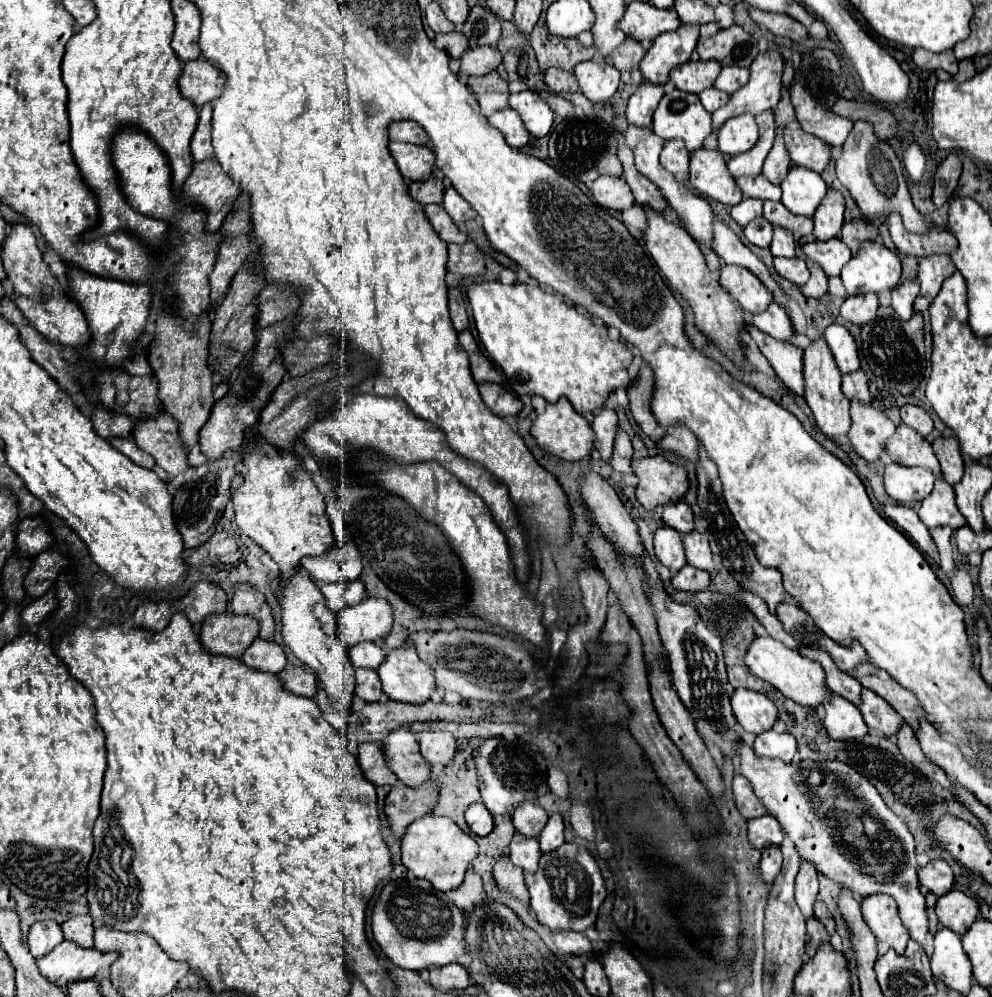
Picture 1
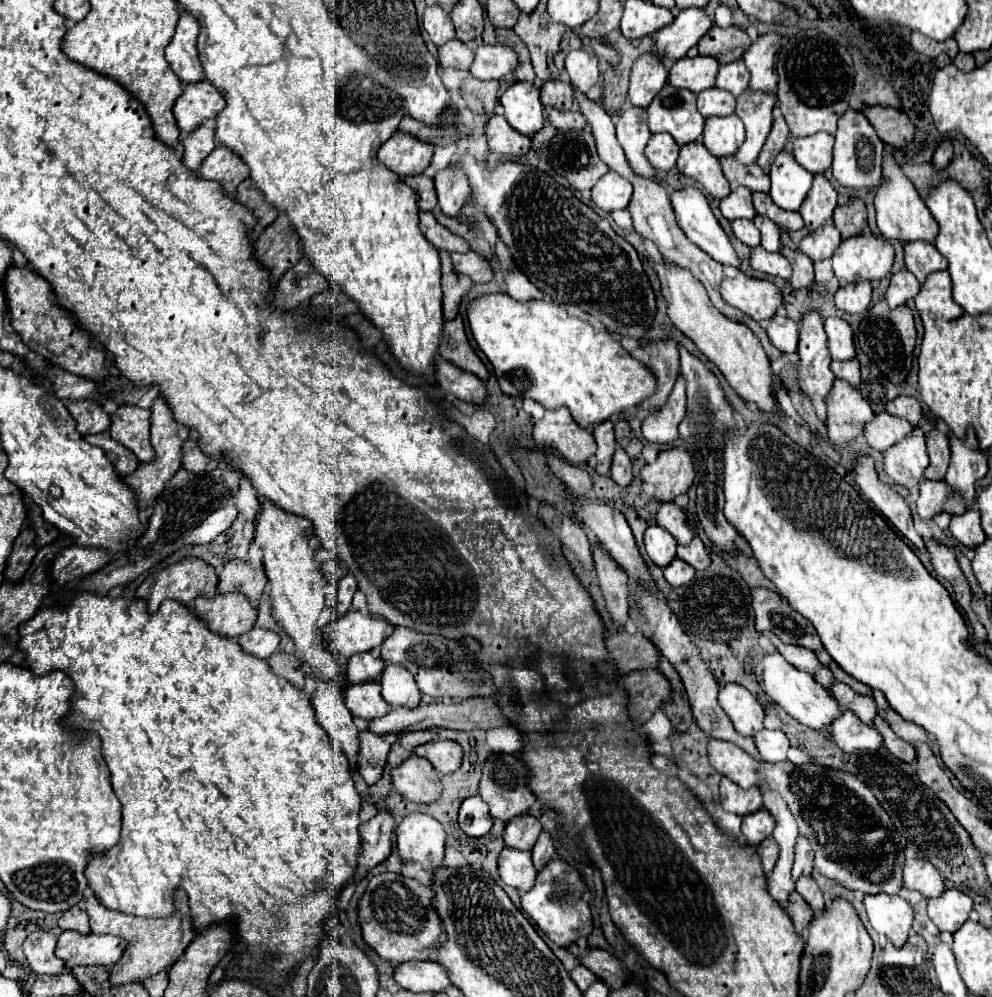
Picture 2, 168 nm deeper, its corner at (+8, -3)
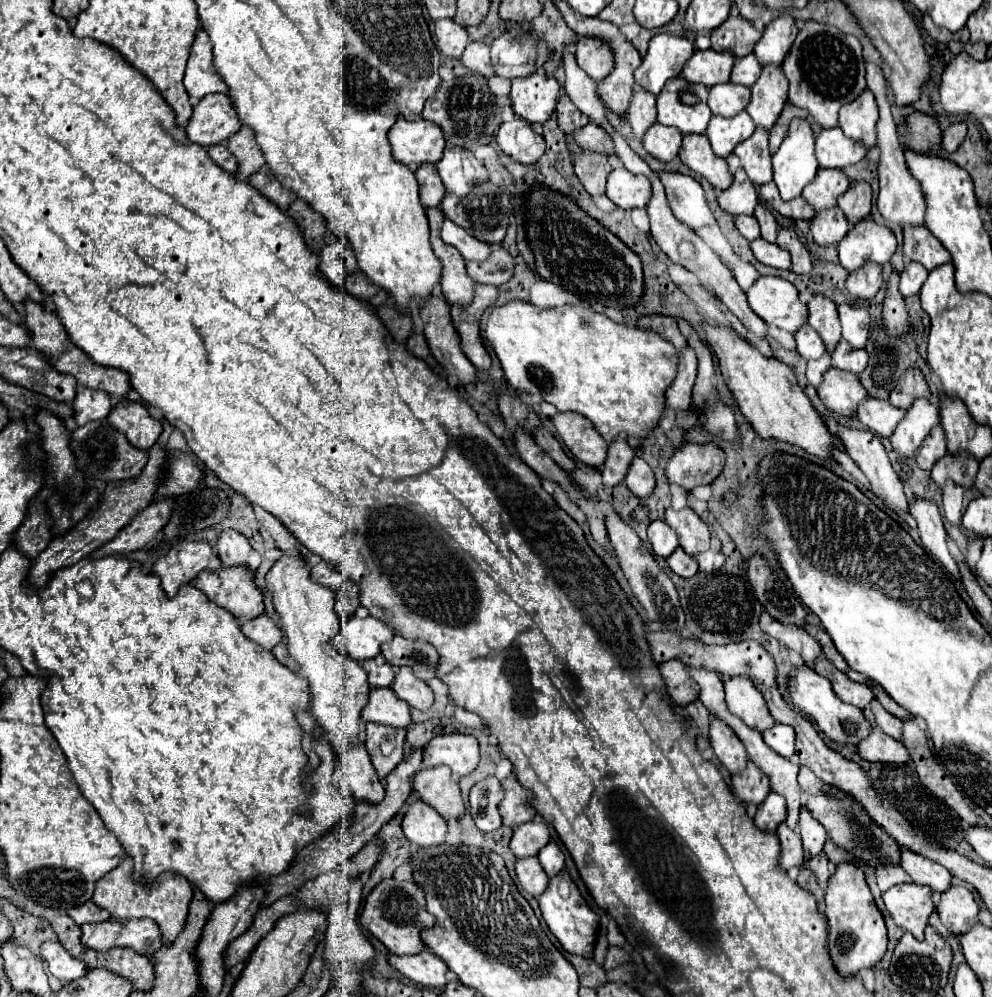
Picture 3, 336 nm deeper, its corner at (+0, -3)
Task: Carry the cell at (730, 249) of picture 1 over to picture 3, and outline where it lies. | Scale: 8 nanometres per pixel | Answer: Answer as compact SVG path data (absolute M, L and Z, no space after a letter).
M662 172L660 180L666 188L668 204L682 224L696 232L714 224L714 212L708 208L704 190L692 176Z

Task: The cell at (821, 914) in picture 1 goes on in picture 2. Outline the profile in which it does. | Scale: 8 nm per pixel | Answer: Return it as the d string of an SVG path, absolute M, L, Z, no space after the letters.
M800 876L796 880L796 890L804 896L804 900L810 904L814 914L820 914L820 910L826 906L826 898L812 876Z

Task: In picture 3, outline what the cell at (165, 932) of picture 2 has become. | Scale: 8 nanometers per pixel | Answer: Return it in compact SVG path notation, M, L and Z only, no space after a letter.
M126 858L118 868L114 868L112 872L108 872L106 876L102 876L98 880L96 892L92 896L94 904L108 910L110 918L114 918L114 920L130 920L130 918L154 920L160 934L162 934L160 944L170 946L174 942L174 938L184 930L184 924L186 924L188 908L194 898L190 882L182 876L176 876L176 874L162 874L160 878L154 880L154 884L148 884L144 888L140 884L134 884L130 874L132 874L132 860Z

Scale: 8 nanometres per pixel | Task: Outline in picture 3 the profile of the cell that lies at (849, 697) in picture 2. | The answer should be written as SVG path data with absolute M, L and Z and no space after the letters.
M820 656L816 660L816 666L814 670L822 676L826 676L832 686L834 686L834 692L840 696L840 700L848 702L848 704L854 704L858 708L866 708L870 704L870 700L874 698L874 692L870 690L870 686L866 684L858 684L858 682L852 682L846 674L842 674L830 660L826 660L824 656Z

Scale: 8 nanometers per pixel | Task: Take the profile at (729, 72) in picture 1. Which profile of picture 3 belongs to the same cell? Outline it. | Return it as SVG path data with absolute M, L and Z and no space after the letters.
M748 54L748 56L744 56L744 58L736 58L730 80L732 80L734 84L752 86L752 84L758 80L760 72L762 72L762 66L758 64L756 56L754 56L754 54Z

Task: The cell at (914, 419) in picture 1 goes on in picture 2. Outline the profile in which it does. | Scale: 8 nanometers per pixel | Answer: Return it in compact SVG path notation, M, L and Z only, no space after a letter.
M902 394L886 404L886 412L890 412L892 416L906 418L912 426L916 426L920 422L920 416L922 416L922 406L916 398Z

